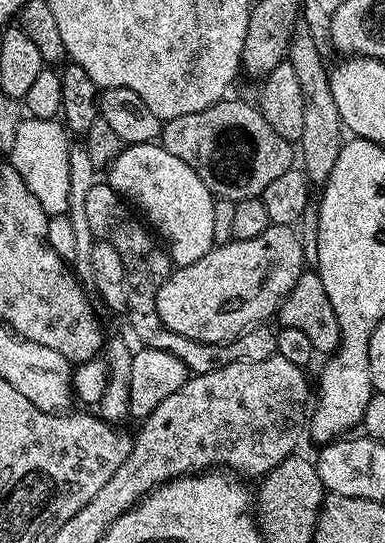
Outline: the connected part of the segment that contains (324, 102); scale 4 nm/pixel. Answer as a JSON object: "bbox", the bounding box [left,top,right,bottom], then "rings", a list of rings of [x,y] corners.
{"bbox":[289,27,345,186],"rings":[[[304,27],[296,28],[291,36],[289,60],[293,71],[297,71],[297,80],[301,86],[301,95],[305,95],[305,131],[297,142],[301,154],[301,168],[307,174],[307,180],[312,186],[322,186],[329,179],[333,167],[337,163],[337,155],[345,140],[343,120],[337,111],[337,103],[333,103],[333,91],[329,87],[329,69],[323,66],[323,53],[317,42],[311,38],[311,33]]]}

